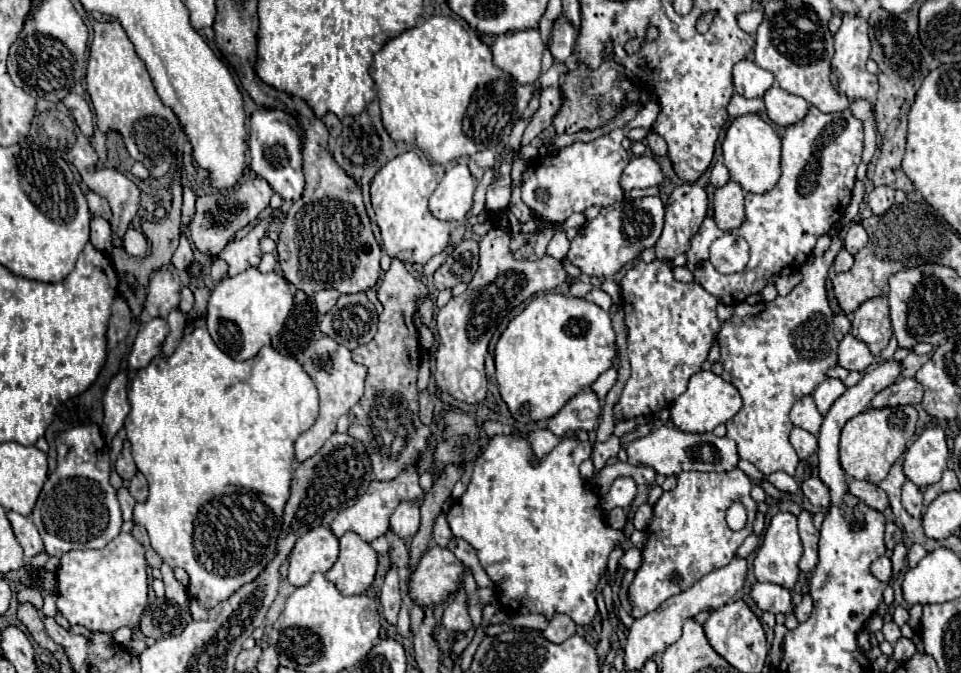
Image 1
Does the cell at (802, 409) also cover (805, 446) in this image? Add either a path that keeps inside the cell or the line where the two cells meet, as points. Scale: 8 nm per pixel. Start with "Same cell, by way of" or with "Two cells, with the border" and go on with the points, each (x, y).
Two cells, with the border (794, 426), (800, 426), (801, 428), (807, 430), (807, 432), (811, 432), (811, 434), (818, 435)

